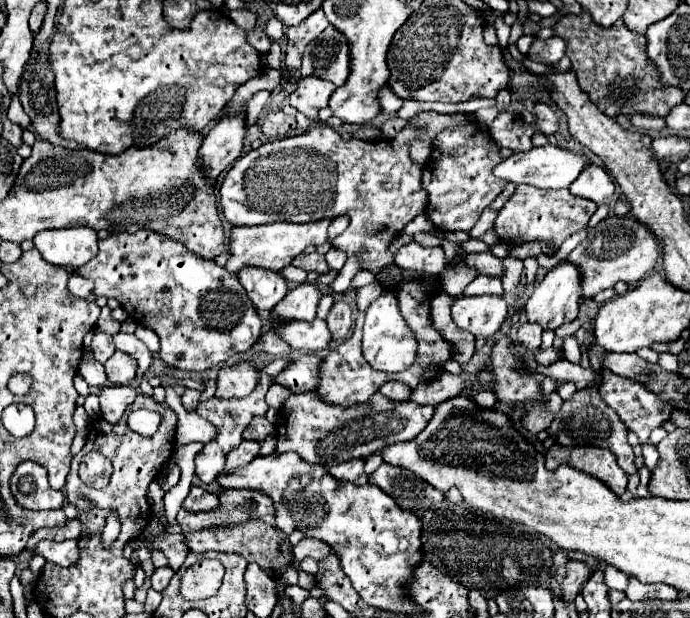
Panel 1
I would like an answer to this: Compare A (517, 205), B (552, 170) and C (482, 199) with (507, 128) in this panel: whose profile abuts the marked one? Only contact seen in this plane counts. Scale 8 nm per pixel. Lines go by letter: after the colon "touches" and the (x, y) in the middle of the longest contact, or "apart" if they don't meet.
A: apart
B: touches (524, 151)
C: touches (492, 139)

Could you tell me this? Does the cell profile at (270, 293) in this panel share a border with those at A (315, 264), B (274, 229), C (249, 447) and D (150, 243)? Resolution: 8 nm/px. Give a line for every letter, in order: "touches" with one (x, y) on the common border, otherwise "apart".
A: apart
B: touches (257, 266)
C: apart
D: touches (247, 294)

